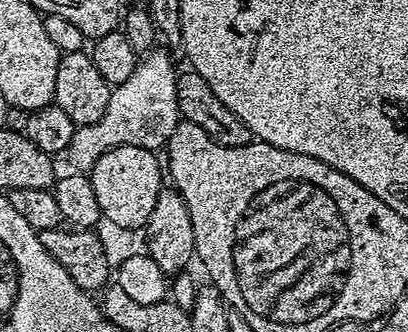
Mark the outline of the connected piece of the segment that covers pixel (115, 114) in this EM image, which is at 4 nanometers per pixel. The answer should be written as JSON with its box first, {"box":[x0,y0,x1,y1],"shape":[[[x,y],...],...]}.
{"box":[69,50,180,170],"shape":[[[152,50],[140,59],[139,65],[125,78],[125,82],[114,85],[109,98],[109,106],[105,106],[105,114],[96,124],[80,124],[73,134],[73,142],[69,149],[69,157],[76,169],[89,170],[110,148],[117,146],[137,146],[159,150],[166,145],[167,139],[180,122],[179,107],[177,106],[177,67],[176,61],[166,51]]]}

